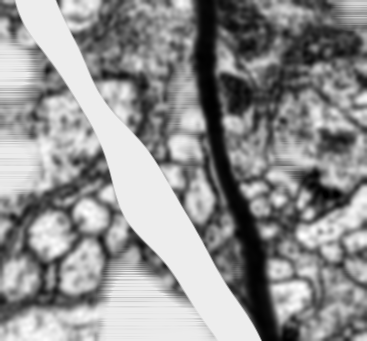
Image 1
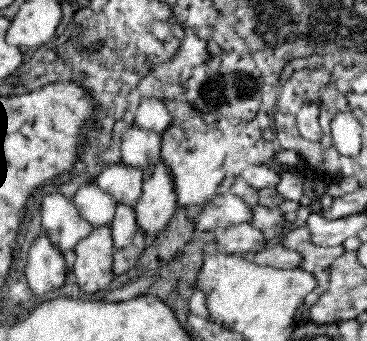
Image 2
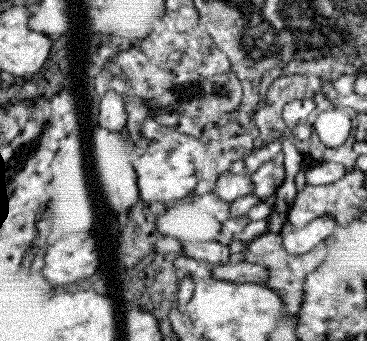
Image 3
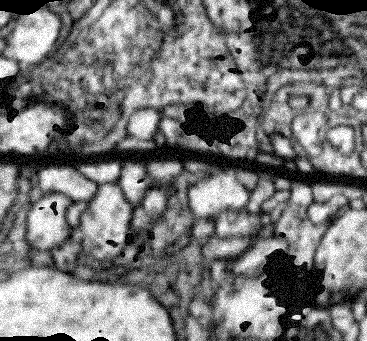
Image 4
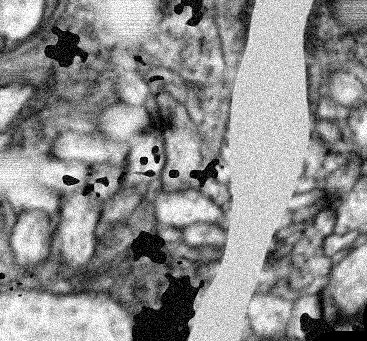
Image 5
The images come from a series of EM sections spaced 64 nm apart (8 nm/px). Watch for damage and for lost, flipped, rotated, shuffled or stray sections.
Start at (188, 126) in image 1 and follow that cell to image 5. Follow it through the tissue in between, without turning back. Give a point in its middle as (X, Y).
(134, 86)

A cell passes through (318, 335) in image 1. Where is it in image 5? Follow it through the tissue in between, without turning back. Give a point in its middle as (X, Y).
(346, 294)

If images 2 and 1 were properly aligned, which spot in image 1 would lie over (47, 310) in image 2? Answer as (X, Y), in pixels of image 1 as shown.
(18, 312)

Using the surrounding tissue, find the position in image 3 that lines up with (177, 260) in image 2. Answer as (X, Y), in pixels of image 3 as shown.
(157, 263)

